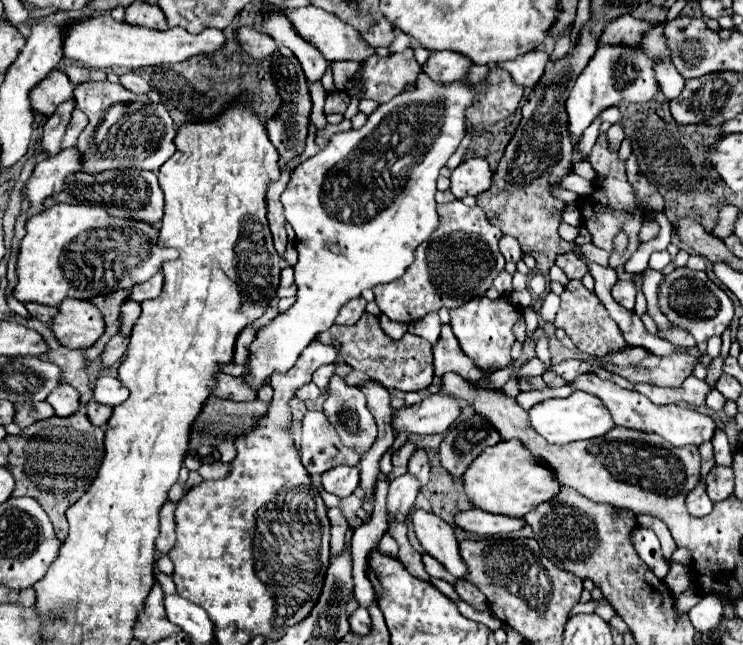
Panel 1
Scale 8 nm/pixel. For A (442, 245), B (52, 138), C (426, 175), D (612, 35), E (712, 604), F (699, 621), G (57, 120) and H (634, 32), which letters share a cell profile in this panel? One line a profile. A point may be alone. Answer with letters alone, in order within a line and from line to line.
A
B G
C
D H
E F

